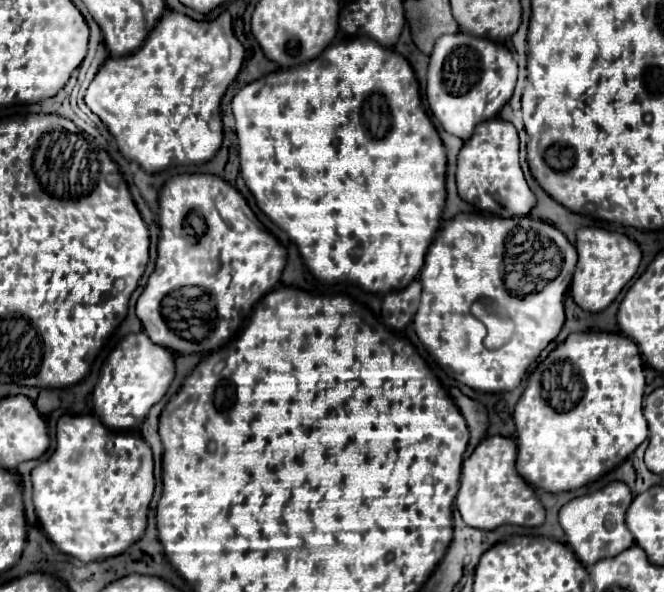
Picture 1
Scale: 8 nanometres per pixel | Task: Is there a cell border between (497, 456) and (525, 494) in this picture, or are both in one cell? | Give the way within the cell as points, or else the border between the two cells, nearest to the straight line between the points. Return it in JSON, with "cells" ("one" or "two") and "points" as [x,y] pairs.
{"cells":"one","points":[[497,471],[511,476]]}

